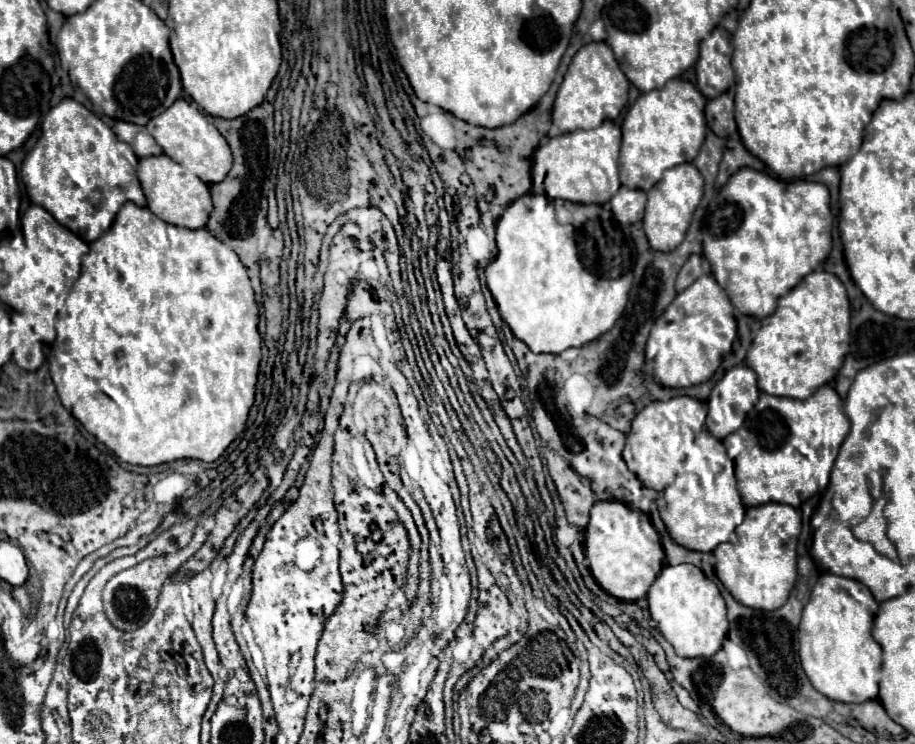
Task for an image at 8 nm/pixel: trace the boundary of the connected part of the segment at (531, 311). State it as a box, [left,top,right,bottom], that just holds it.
[484,194,632,354]

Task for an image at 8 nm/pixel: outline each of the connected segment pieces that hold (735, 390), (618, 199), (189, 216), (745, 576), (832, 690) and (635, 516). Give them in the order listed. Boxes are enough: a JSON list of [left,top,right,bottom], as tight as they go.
[[706,366,760,440],[610,186,646,224],[138,154,212,228],[716,502,801,612],[800,574,882,702],[584,500,664,602]]

